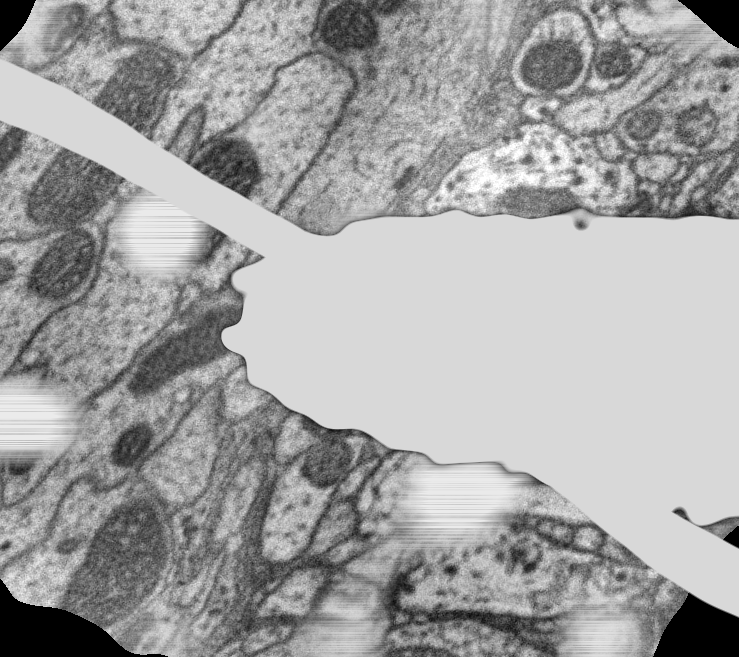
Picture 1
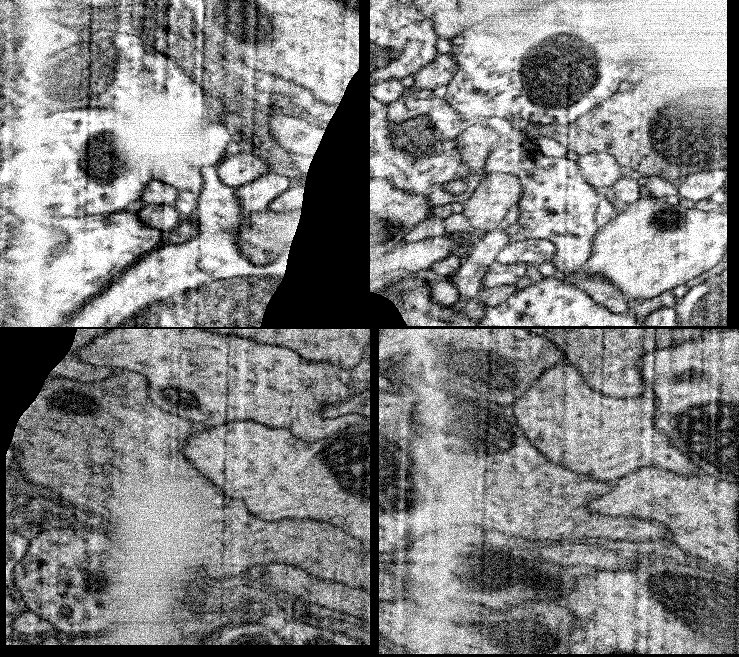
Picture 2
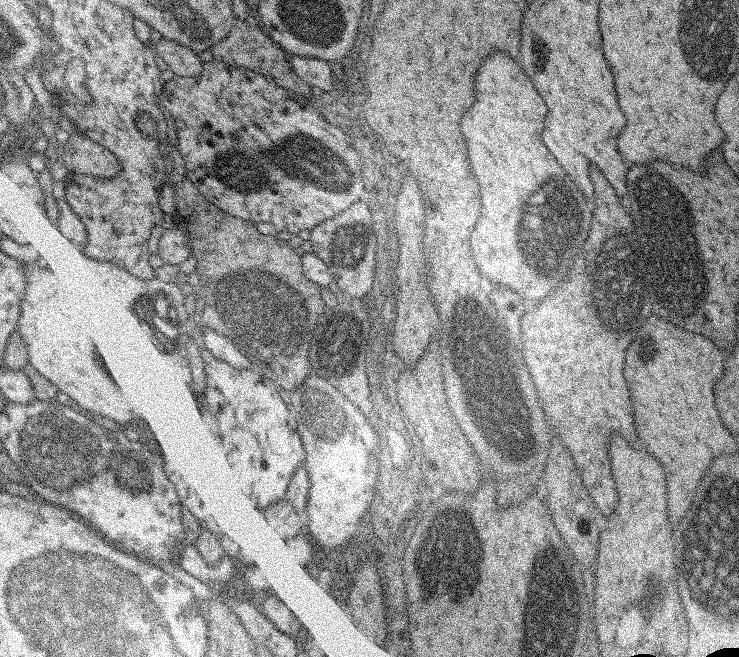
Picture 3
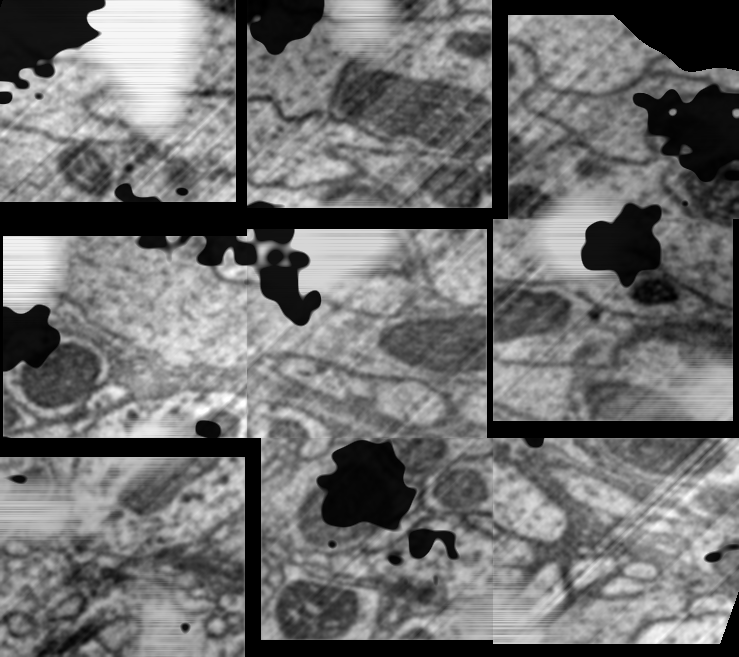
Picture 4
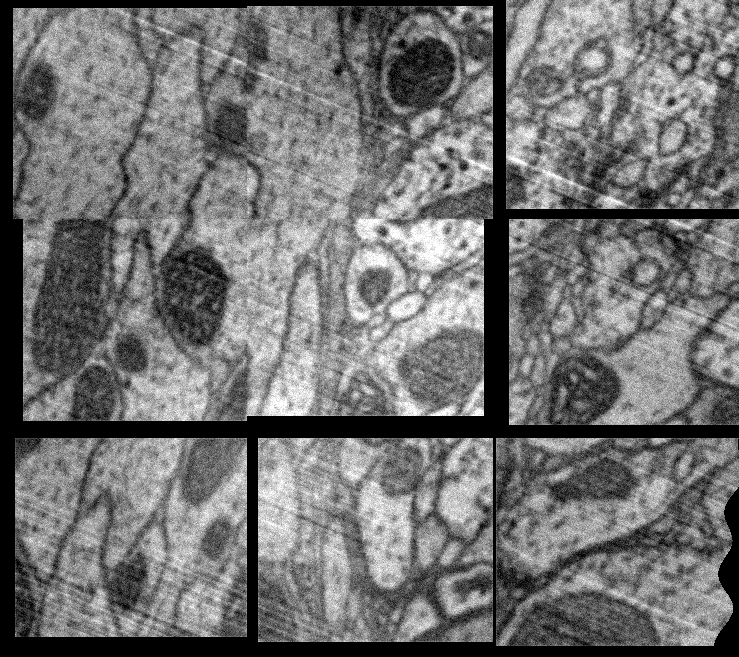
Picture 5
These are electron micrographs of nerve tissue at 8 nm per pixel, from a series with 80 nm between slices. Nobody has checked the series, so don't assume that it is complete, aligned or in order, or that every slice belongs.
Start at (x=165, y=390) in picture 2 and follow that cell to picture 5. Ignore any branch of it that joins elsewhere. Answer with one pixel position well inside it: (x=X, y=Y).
(x=171, y=151)

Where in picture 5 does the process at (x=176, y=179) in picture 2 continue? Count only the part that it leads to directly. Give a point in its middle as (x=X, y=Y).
(x=431, y=536)

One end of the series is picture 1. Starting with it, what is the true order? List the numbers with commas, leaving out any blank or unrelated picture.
1, 5, 4, 3, 2

